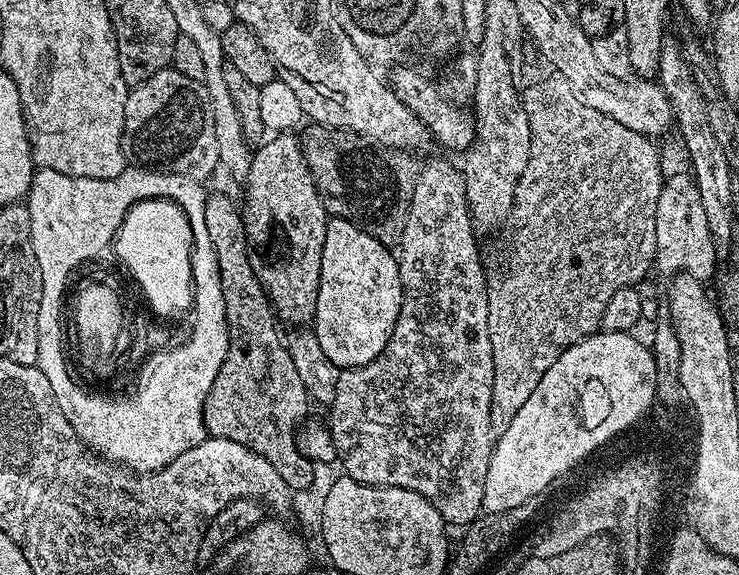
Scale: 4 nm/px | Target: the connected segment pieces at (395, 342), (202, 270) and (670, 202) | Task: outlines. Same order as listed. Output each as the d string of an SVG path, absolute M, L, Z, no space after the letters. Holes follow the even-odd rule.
M432 160L427 165L421 167L420 177L414 186L414 198L410 198L410 210L406 214L406 230L402 230L402 238L398 245L398 259L400 262L400 277L402 278L402 306L398 314L398 322L394 322L394 330L390 334L390 342L386 342L386 346L382 350L382 354L378 354L378 358L374 358L368 364L363 364L357 368L341 368L335 374L336 385L332 388L332 420L330 419L330 427L332 437L334 438L334 446L336 447L336 459L339 467L344 467L343 471L352 480L357 480L360 484L374 484L377 488L405 488L411 492L422 494L434 506L434 510L438 510L438 514L444 519L445 525L460 524L459 526L467 526L481 515L484 507L484 491L486 490L486 470L490 470L490 458L492 457L492 449L494 447L494 431L492 432L492 423L494 417L492 414L492 387L494 386L494 354L490 346L490 330L488 329L488 297L490 295L489 281L484 281L484 264L480 261L480 248L476 245L478 233L472 223L472 216L468 212L468 199L466 198L466 186L464 185L464 177L461 169L456 168L452 164L447 164L444 160Z
M143 166L125 167L124 172L122 174L118 174L118 178L74 178L70 174L58 174L58 170L46 170L45 168L42 168L39 169L35 175L33 175L32 185L30 186L30 190L28 191L28 195L26 197L28 213L30 214L30 238L32 239L34 254L38 258L38 266L40 267L40 273L42 274L42 302L38 306L38 358L36 359L36 364L42 370L42 374L46 374L46 378L50 382L50 390L54 390L54 398L58 398L58 406L62 406L62 414L66 414L66 418L70 422L70 426L74 426L74 430L78 434L78 438L81 440L81 442L84 443L88 449L95 452L97 456L111 463L121 465L134 472L157 472L158 469L165 468L167 464L174 462L174 458L178 458L178 454L186 454L186 450L190 450L194 446L198 446L202 443L202 441L204 441L206 438L206 429L204 424L204 403L206 402L206 394L210 390L210 386L214 386L214 378L218 378L218 370L222 370L222 362L226 358L226 350L228 349L228 319L226 318L226 302L222 298L222 282L220 281L220 275L218 274L218 258L216 257L214 246L210 242L210 233L206 228L206 191L204 192L204 187L205 185L201 183L201 181L191 180L190 178L179 176L173 172L162 172L159 170L153 170L151 168L145 168ZM153 192L168 192L169 196L176 196L176 200L179 200L180 204L183 204L183 208L187 209L187 214L190 218L190 230L194 234L194 279L197 286L199 287L199 301L196 305L194 330L191 335L190 342L187 343L186 346L172 346L167 350L157 351L154 356L150 358L150 362L146 362L144 360L136 360L136 358L132 356L132 346L134 346L134 348L138 348L138 340L140 340L140 316L142 316L142 312L144 312L144 310L148 310L150 314L158 314L158 310L156 310L156 306L152 304L152 298L150 298L148 294L144 294L144 292L142 292L141 280L138 276L133 274L132 265L128 264L128 261L126 260L124 260L124 262L122 262L122 260L118 260L118 262L114 264L114 260L112 260L112 258L110 258L106 252L102 252L102 250L98 249L109 244L112 239L112 235L114 235L114 233L120 229L119 223L122 221L122 214L124 213L125 208L128 208L128 204L132 204L137 199L137 197L149 196L152 195ZM134 362L146 362L146 366L143 367L142 374L139 375L138 378L134 376L134 372L132 372L132 370L134 370Z
M684 174L669 175L658 194L655 271L660 271L666 278L688 273L701 282L707 281L707 276L716 272L716 248L718 241L710 234L706 209L702 206L695 179Z

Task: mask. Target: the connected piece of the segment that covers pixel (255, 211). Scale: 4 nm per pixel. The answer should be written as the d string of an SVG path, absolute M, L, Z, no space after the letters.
M273 135L253 151L248 179L243 185L242 215L250 266L254 266L273 312L283 323L285 320L296 324L292 326L304 326L316 314L322 246L330 217L320 200L310 166L306 166L299 139L288 135Z

